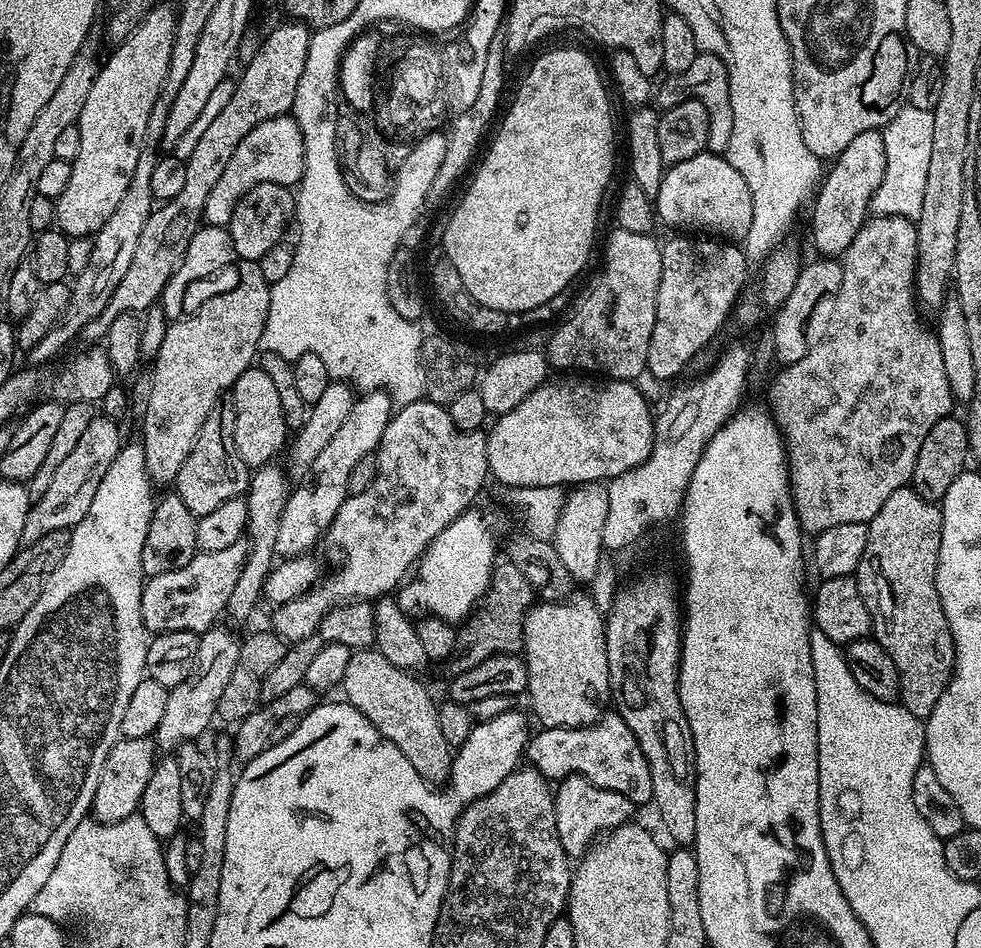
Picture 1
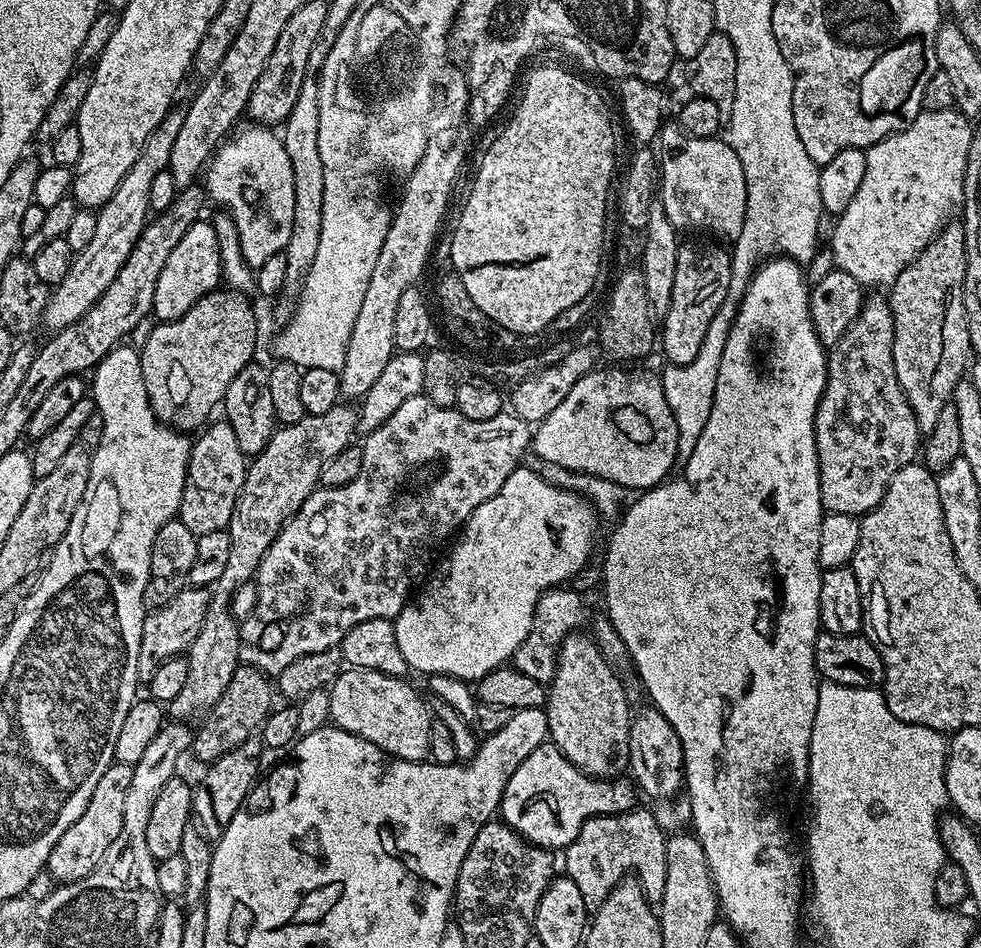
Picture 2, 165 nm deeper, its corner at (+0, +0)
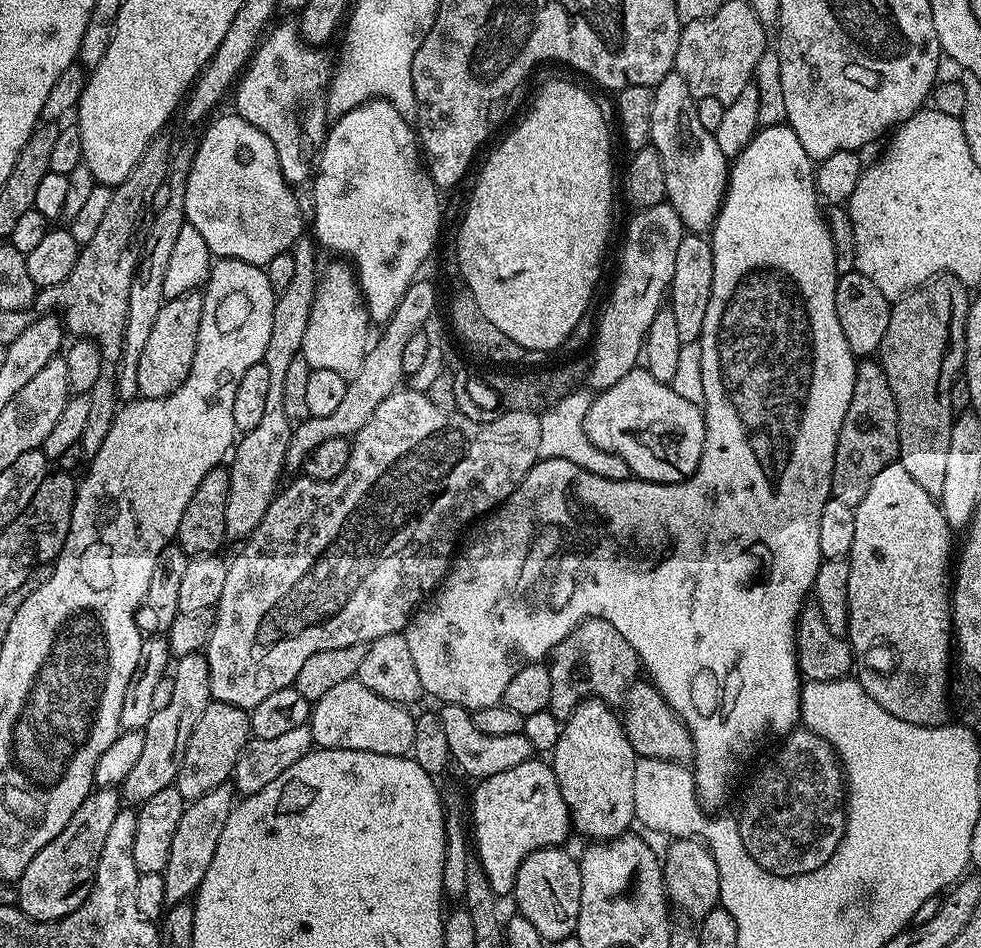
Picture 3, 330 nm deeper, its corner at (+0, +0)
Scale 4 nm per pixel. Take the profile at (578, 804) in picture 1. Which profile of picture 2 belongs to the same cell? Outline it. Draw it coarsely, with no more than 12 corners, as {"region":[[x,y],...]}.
{"region":[[651,811],[590,818],[563,871],[595,910],[633,876],[666,890],[666,833]]}

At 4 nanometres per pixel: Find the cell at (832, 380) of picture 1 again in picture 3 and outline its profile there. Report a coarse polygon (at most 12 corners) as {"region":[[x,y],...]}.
{"region":[[856,365],[832,496],[855,508],[899,455],[890,382]]}

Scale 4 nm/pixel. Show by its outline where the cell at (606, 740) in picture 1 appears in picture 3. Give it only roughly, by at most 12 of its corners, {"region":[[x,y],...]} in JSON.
{"region":[[539,758],[472,792],[475,859],[497,897],[518,866],[573,831]]}

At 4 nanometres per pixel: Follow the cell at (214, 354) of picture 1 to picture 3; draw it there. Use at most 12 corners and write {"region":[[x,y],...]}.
{"region":[[204,297],[165,300],[138,358],[138,393],[162,400],[196,361]]}

